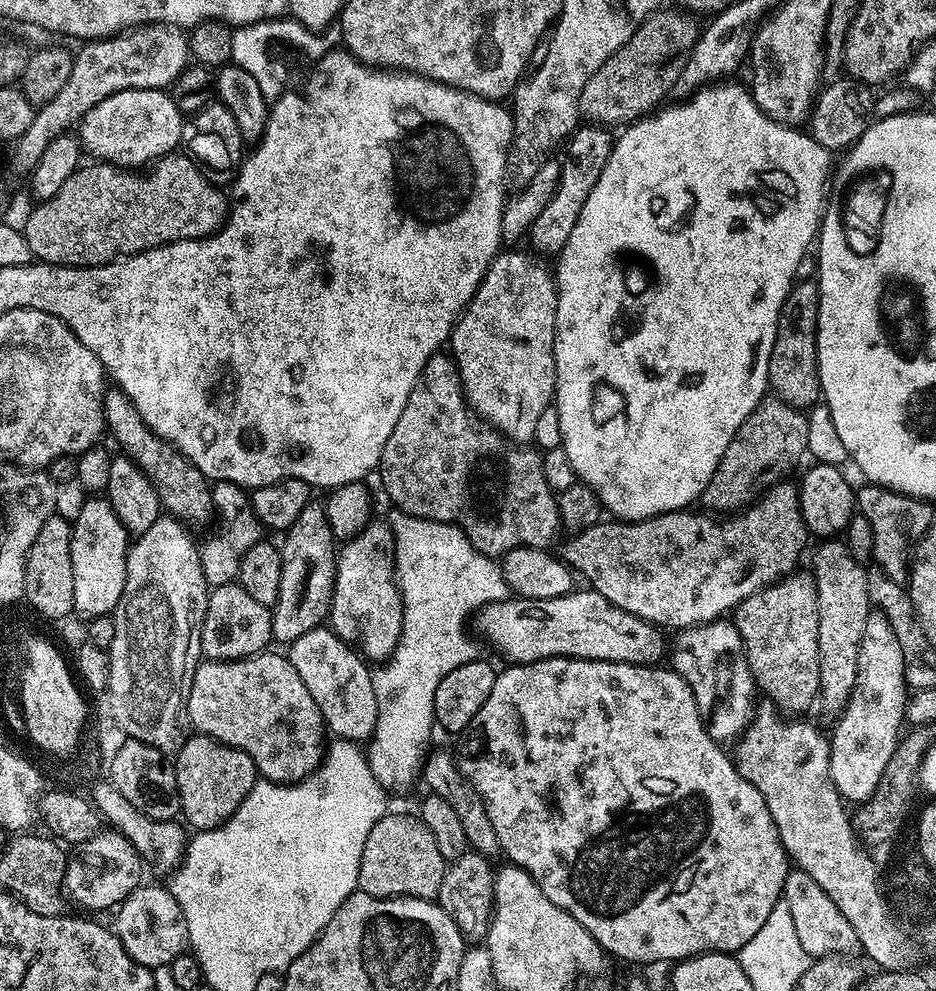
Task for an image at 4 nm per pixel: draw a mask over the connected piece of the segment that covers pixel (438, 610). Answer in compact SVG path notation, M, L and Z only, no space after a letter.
M399 510L393 511L393 516L390 517L392 525L392 533L396 541L394 542L394 550L392 555L396 558L396 584L400 587L400 597L404 603L404 617L402 618L402 630L398 638L398 646L392 651L392 655L387 660L379 665L380 668L372 672L372 680L374 693L377 694L378 718L376 729L374 729L371 739L366 744L366 755L369 764L372 765L374 776L378 778L378 782L389 793L395 794L403 788L411 786L415 780L421 775L426 759L426 753L429 751L428 739L432 736L432 728L436 724L436 715L434 714L434 694L438 694L438 682L442 682L442 678L446 678L446 674L450 674L450 670L454 670L458 666L462 666L466 662L477 659L481 655L480 648L472 641L472 636L468 633L468 615L475 613L477 610L484 607L485 604L490 604L494 600L507 600L510 596L508 584L504 581L504 575L500 569L499 563L493 557L482 554L474 544L470 542L470 538L459 524L450 524L447 520L427 520L421 516L407 516L405 512Z

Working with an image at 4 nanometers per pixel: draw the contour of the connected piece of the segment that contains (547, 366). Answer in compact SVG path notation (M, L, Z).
M501 251L492 259L488 273L482 278L472 301L460 313L450 337L451 355L464 387L468 407L511 440L532 440L534 426L542 410L546 410L556 394L556 363L554 334L556 333L556 278L551 267L544 268L539 255Z

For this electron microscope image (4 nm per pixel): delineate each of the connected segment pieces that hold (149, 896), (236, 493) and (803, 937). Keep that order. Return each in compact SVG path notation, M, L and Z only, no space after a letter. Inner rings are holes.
M147 884L135 888L115 909L114 931L132 961L155 970L168 967L175 956L189 947L188 931L182 910L171 891L167 887Z
M216 480L211 489L214 524L217 524L217 528L216 532L205 538L204 544L202 540L199 549L202 574L209 586L215 586L231 584L239 577L240 563L246 550L250 550L250 546L254 546L262 539L266 529L257 518L256 511L252 509L249 493L241 485Z
M797 868L789 871L784 883L782 900L790 910L798 942L810 958L820 959L823 956L845 955L852 948L854 950L857 947L856 935L850 922L843 917L838 906L834 905L818 882L815 882L814 878L810 878L804 871Z

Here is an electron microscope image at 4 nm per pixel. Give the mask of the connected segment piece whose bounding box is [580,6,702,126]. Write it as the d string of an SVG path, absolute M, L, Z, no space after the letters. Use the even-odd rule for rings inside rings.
M664 6L639 21L636 31L624 46L588 76L580 95L581 117L601 126L624 126L651 113L661 103L659 100L664 95L667 97L678 82L685 57L701 34L701 25L696 25L691 19L695 20L679 7Z

